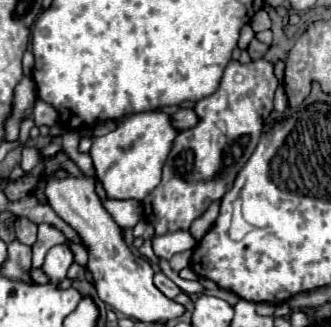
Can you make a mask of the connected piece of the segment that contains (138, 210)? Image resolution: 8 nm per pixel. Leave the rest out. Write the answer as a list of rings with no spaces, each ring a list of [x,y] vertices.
[[[97,182],[97,194],[101,196],[107,212],[113,216],[113,220],[121,228],[133,228],[143,218],[141,202],[137,202],[137,200],[107,200],[99,182]]]

